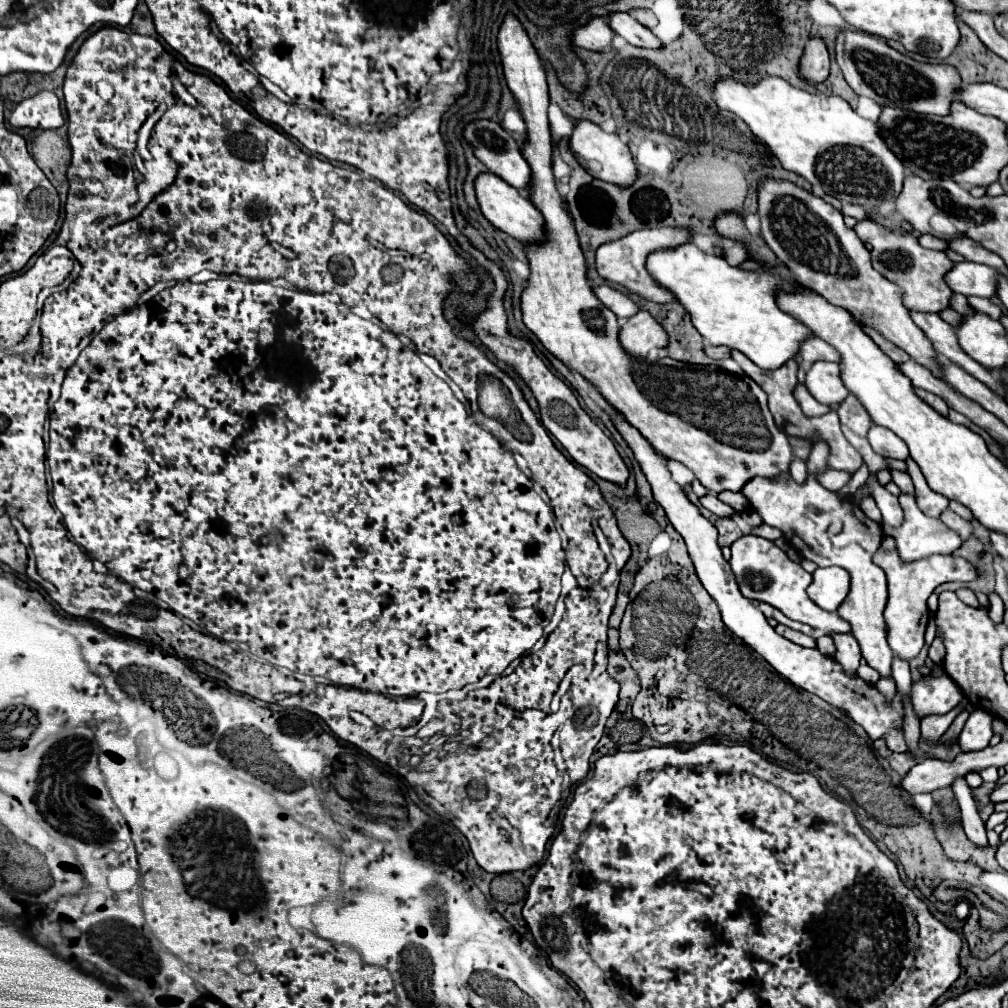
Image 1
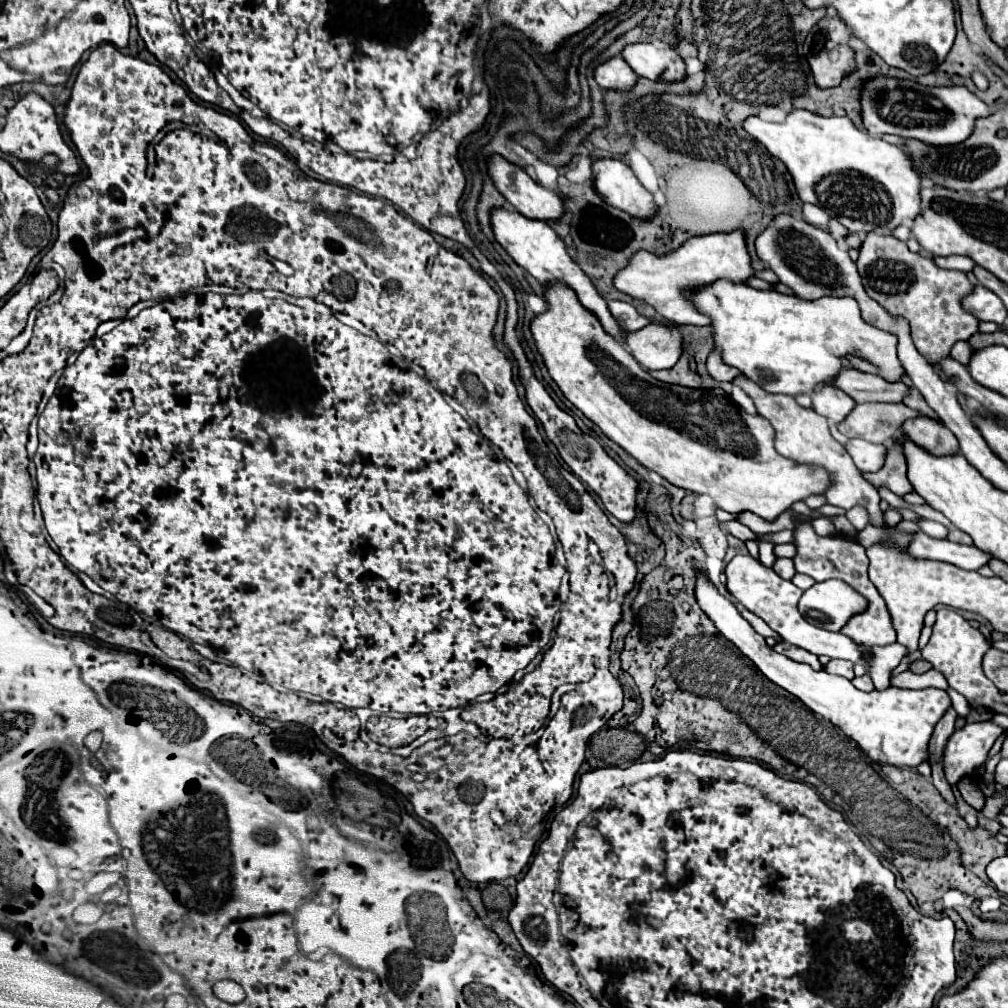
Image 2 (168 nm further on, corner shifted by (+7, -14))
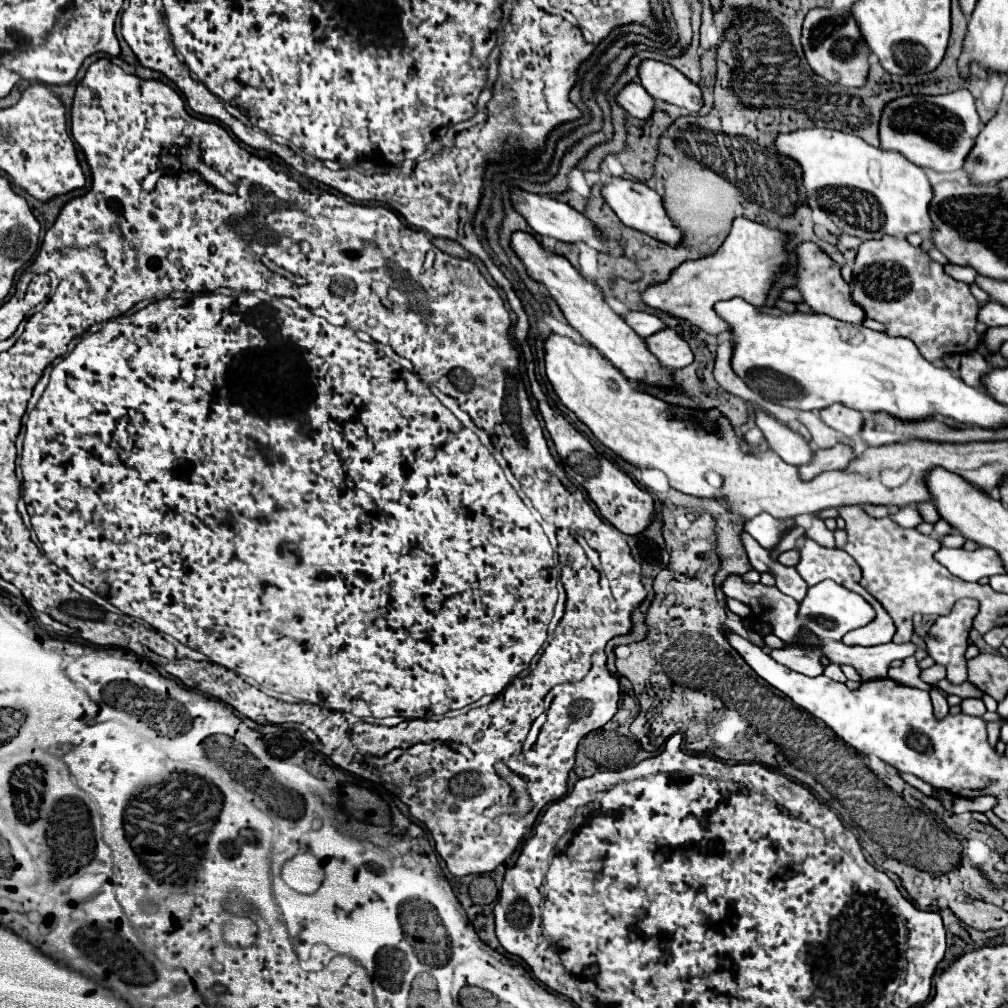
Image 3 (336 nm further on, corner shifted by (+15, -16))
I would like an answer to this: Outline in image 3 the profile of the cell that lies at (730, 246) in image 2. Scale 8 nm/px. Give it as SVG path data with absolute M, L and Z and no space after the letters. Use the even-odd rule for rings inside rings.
M735 218L729 236L721 248L717 248L717 252L697 260L687 260L685 264L677 266L677 270L673 270L665 282L651 284L647 290L643 290L641 298L651 308L667 312L673 318L687 320L707 334L727 332L727 324L715 314L713 304L739 296L761 308L765 304L773 276L781 272L787 260L785 242L787 236L779 230L767 228L747 218Z

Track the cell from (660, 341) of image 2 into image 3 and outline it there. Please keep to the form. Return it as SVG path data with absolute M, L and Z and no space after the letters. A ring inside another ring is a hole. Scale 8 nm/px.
M663 328L661 332L647 336L645 344L649 352L661 362L661 366L679 370L693 362L693 352L689 344L671 328Z

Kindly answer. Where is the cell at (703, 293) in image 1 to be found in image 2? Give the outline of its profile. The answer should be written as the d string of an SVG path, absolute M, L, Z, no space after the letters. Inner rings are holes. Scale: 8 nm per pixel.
M715 282L713 286L701 288L693 294L693 304L711 318L715 330L715 350L723 352L723 358L729 366L739 368L749 380L759 384L769 394L787 394L797 398L799 394L813 394L817 386L833 384L833 378L839 376L843 358L857 356L879 368L879 376L887 382L899 382L905 374L897 358L897 336L879 328L869 326L859 316L859 306L853 298L819 298L819 300L801 300L797 296L785 296L779 292L755 290L747 284L733 286L733 282Z

